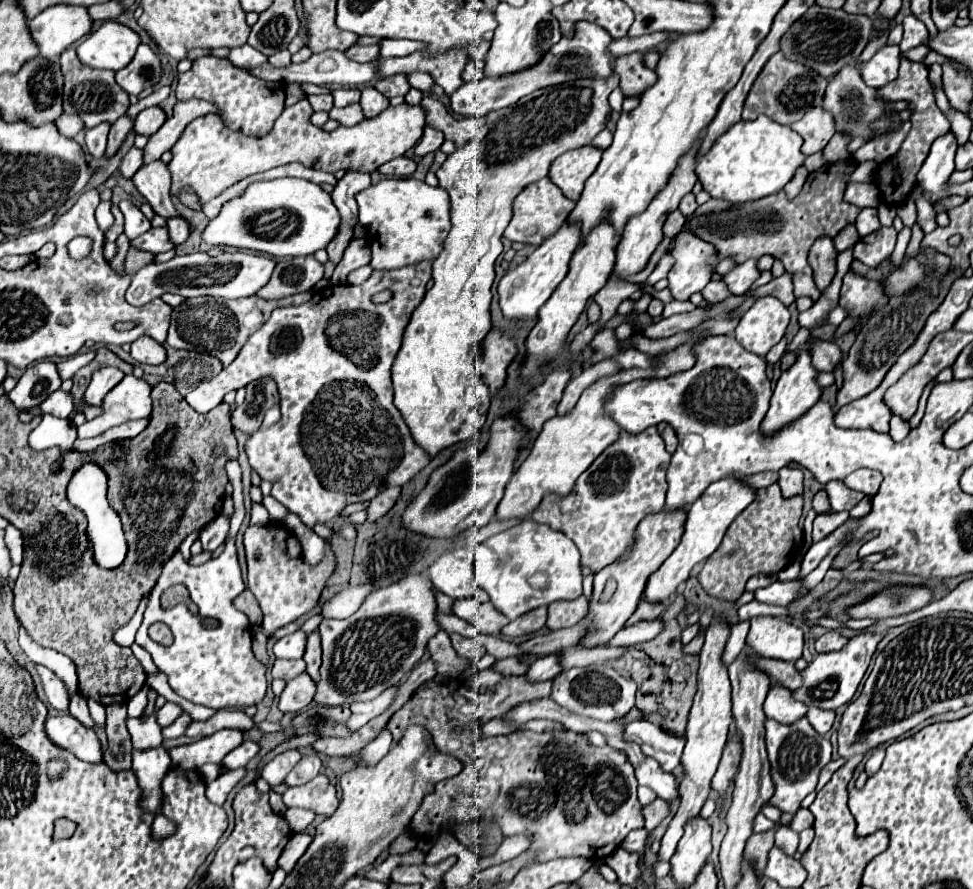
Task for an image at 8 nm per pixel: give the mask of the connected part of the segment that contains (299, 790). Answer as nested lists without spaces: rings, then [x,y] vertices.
[[[318,775],[314,781],[300,785],[300,787],[290,787],[282,793],[282,801],[286,807],[306,807],[312,809],[318,815],[332,815],[338,807],[338,797],[334,785],[328,781],[326,775]]]

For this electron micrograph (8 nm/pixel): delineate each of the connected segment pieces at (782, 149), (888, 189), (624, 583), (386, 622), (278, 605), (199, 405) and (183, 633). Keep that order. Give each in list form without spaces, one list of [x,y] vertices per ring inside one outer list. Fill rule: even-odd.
[[[766,115],[754,121],[738,121],[726,133],[722,133],[708,153],[698,159],[696,175],[706,193],[712,199],[724,199],[730,203],[754,201],[766,195],[778,193],[804,163],[800,151],[802,139],[786,125],[778,125]]]
[[[908,59],[900,61],[900,75],[898,79],[894,79],[892,83],[888,83],[886,87],[882,87],[876,93],[878,99],[882,101],[908,101],[908,109],[910,109],[910,123],[912,129],[906,135],[904,143],[900,145],[898,153],[892,155],[888,161],[884,161],[882,165],[878,165],[878,171],[874,175],[874,183],[880,189],[880,197],[886,205],[900,205],[904,203],[910,193],[916,187],[916,173],[922,167],[922,161],[926,159],[926,153],[930,151],[930,145],[946,135],[950,131],[950,121],[948,117],[936,107],[934,103],[934,93],[930,93],[930,81],[928,81],[928,69],[922,63],[914,63]]]
[[[674,509],[674,511],[658,511],[658,513],[650,513],[646,515],[640,525],[638,525],[638,541],[634,545],[634,549],[630,549],[630,553],[626,555],[626,561],[622,561],[622,565],[610,565],[610,569],[604,569],[602,573],[594,575],[594,595],[590,601],[590,611],[588,617],[584,619],[590,627],[592,633],[590,637],[586,637],[580,647],[596,647],[602,645],[606,641],[610,641],[628,621],[628,617],[634,613],[638,601],[642,599],[644,587],[648,577],[660,569],[660,565],[670,557],[670,553],[676,549],[680,537],[682,537],[682,529],[686,523],[686,511],[688,509]],[[614,579],[616,581],[616,591],[612,593],[612,597],[608,597],[606,601],[602,599],[606,581]]]
[[[422,573],[404,577],[394,585],[374,589],[348,619],[324,619],[318,631],[322,639],[322,667],[314,699],[330,707],[374,699],[384,689],[398,685],[418,665],[428,639],[440,631],[434,587]]]
[[[282,525],[248,527],[244,533],[244,547],[248,563],[248,589],[260,603],[264,615],[262,629],[266,637],[272,637],[274,631],[296,621],[318,605],[318,597],[324,589],[324,583],[334,571],[334,555],[330,547],[326,547],[326,557],[320,565],[306,565],[300,541]]]
[[[418,261],[402,269],[390,271],[374,270],[362,285],[336,285],[320,293],[304,305],[287,306],[272,311],[270,319],[252,333],[238,353],[238,357],[210,381],[200,383],[192,393],[186,395],[188,405],[202,413],[220,405],[220,399],[232,389],[240,389],[250,381],[272,377],[280,393],[280,421],[272,427],[258,429],[244,445],[250,467],[260,479],[272,483],[272,497],[286,505],[306,527],[326,523],[336,517],[350,503],[368,503],[374,499],[382,485],[406,485],[416,473],[420,473],[428,459],[424,451],[412,441],[402,415],[392,403],[392,379],[390,367],[394,355],[400,349],[400,337],[408,325],[414,307],[420,305],[426,283],[430,281],[430,261]],[[390,289],[394,297],[388,303],[374,305],[370,299],[374,293]],[[294,323],[302,331],[302,343],[286,355],[273,355],[269,350],[270,335]]]
[[[228,537],[226,543],[224,543],[224,551],[220,553],[218,559],[212,559],[200,567],[192,567],[192,565],[186,565],[184,557],[180,551],[176,551],[164,565],[162,565],[162,573],[160,573],[160,579],[156,583],[156,587],[152,589],[150,597],[148,597],[148,605],[146,605],[146,611],[144,611],[144,619],[142,619],[142,625],[140,625],[136,636],[135,642],[146,649],[150,655],[152,655],[152,661],[154,665],[168,675],[168,683],[172,687],[174,693],[178,693],[180,697],[192,701],[192,703],[200,703],[200,705],[206,705],[206,707],[212,707],[212,709],[244,709],[248,705],[258,705],[264,695],[266,695],[266,667],[254,657],[252,653],[252,633],[251,625],[248,623],[248,617],[244,613],[240,613],[234,605],[232,605],[232,599],[238,597],[242,591],[244,591],[244,581],[242,581],[242,571],[240,571],[240,565],[238,565],[237,549],[234,545],[234,537]],[[176,583],[184,583],[190,591],[190,599],[192,603],[198,605],[198,614],[192,614],[189,608],[184,603],[178,603],[170,609],[164,609],[160,605],[160,595],[164,589],[176,585]],[[202,619],[216,619],[218,621],[218,627],[206,627],[202,625]],[[152,623],[166,623],[170,627],[172,633],[174,633],[173,644],[169,647],[158,644],[153,641],[148,634],[148,627]]]

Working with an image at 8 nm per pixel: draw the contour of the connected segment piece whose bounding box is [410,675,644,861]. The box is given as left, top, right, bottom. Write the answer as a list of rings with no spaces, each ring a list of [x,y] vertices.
[[[506,675],[502,677],[502,683],[488,689],[488,691],[478,691],[480,695],[480,709],[478,715],[478,729],[470,733],[462,733],[470,741],[470,751],[462,751],[462,761],[468,765],[458,773],[454,779],[440,781],[434,789],[432,795],[426,795],[418,813],[412,819],[410,829],[418,839],[422,837],[432,837],[436,835],[448,819],[458,819],[458,821],[474,821],[480,815],[494,817],[494,821],[500,823],[502,831],[506,837],[522,831],[532,831],[534,833],[534,843],[532,849],[540,851],[542,861],[550,861],[556,857],[586,857],[586,859],[598,859],[610,855],[624,837],[632,829],[644,827],[644,815],[642,815],[642,805],[636,797],[636,777],[630,761],[622,761],[620,753],[610,749],[610,747],[594,747],[584,733],[574,733],[574,731],[544,731],[544,733],[534,733],[534,731],[518,731],[510,737],[482,737],[480,727],[484,721],[498,717],[502,713],[508,713],[520,703],[550,697],[552,691],[552,681],[544,683],[530,683],[528,679],[522,677],[512,677]]]

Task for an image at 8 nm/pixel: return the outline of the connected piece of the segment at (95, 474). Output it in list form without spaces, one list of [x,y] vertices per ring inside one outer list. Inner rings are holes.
[[[94,463],[84,465],[84,469],[78,469],[72,477],[72,481],[68,483],[68,501],[72,505],[76,505],[78,509],[82,509],[88,517],[88,541],[92,545],[92,557],[94,563],[102,569],[116,569],[118,565],[122,565],[124,557],[126,557],[126,537],[122,531],[122,523],[120,517],[108,507],[106,501],[106,475],[102,469],[98,469]]]

